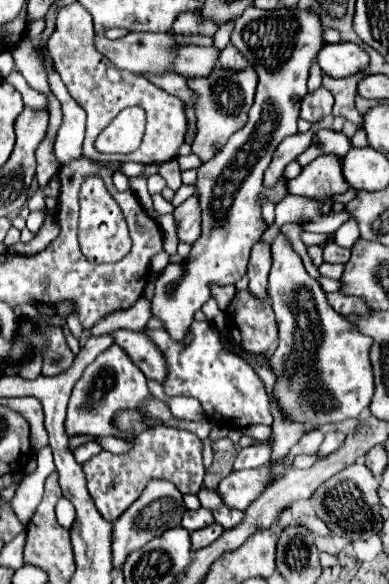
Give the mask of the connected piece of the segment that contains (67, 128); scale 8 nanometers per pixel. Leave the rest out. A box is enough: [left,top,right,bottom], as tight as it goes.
[44,62,86,166]

